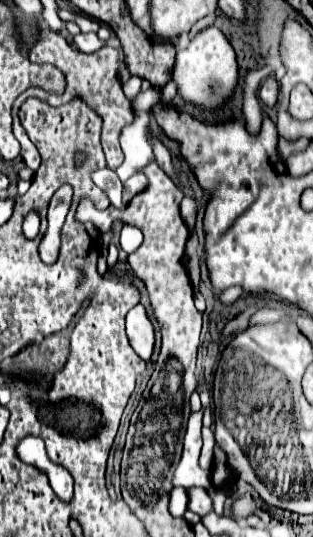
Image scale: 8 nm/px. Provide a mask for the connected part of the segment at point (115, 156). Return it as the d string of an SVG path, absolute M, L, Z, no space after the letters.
M38 27L38 35L36 35L36 41L32 43L32 47L28 49L28 57L34 63L52 63L64 71L66 91L64 91L64 97L58 97L60 105L72 101L74 97L80 97L90 109L94 109L100 115L100 119L102 119L102 147L106 153L106 163L110 169L116 170L116 167L124 159L124 153L120 149L120 133L122 133L124 125L130 125L134 121L132 105L126 99L122 85L118 81L118 67L120 67L118 47L108 45L96 53L86 55L86 53L80 53L78 49L70 47L60 33Z

